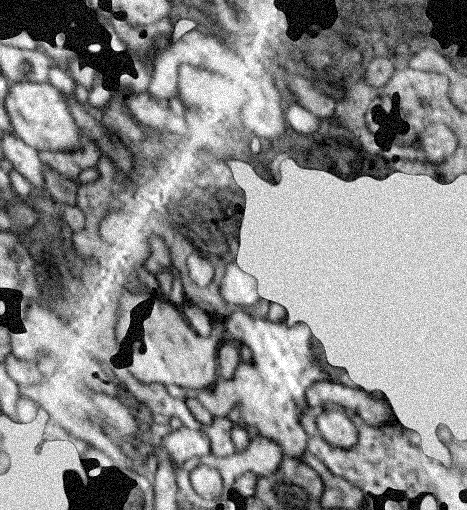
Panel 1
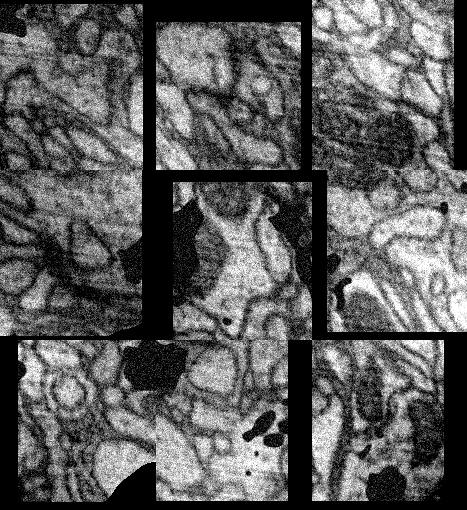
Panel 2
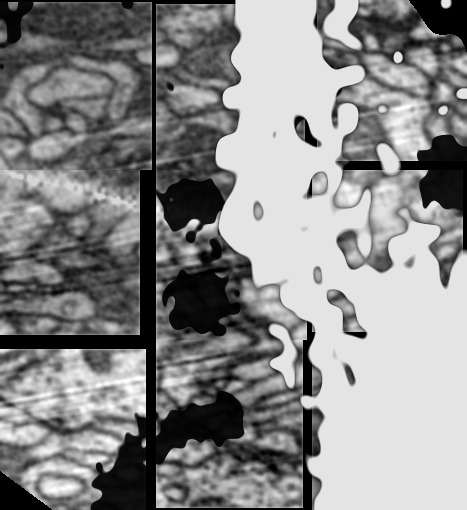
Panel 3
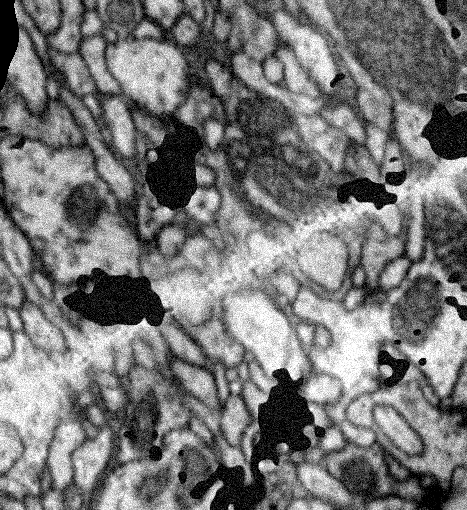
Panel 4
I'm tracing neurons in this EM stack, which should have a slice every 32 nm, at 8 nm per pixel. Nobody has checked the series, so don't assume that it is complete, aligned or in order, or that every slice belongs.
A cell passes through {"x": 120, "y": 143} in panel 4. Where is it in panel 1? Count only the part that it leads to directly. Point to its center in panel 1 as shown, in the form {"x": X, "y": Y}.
{"x": 24, "y": 159}

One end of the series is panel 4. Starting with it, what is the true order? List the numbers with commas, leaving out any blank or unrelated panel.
4, 2, 3, 1

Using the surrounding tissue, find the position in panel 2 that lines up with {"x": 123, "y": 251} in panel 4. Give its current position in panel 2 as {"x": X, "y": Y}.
{"x": 43, "y": 50}

